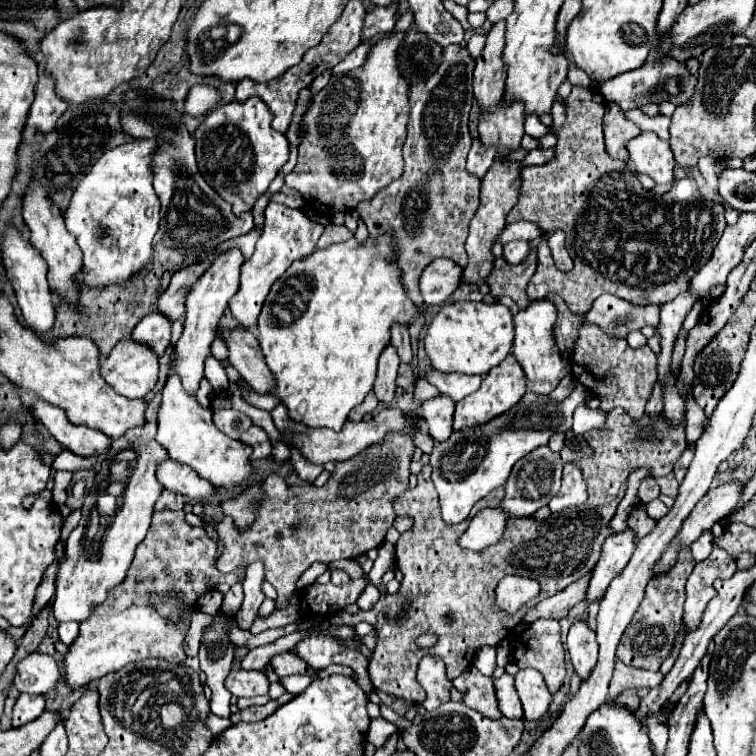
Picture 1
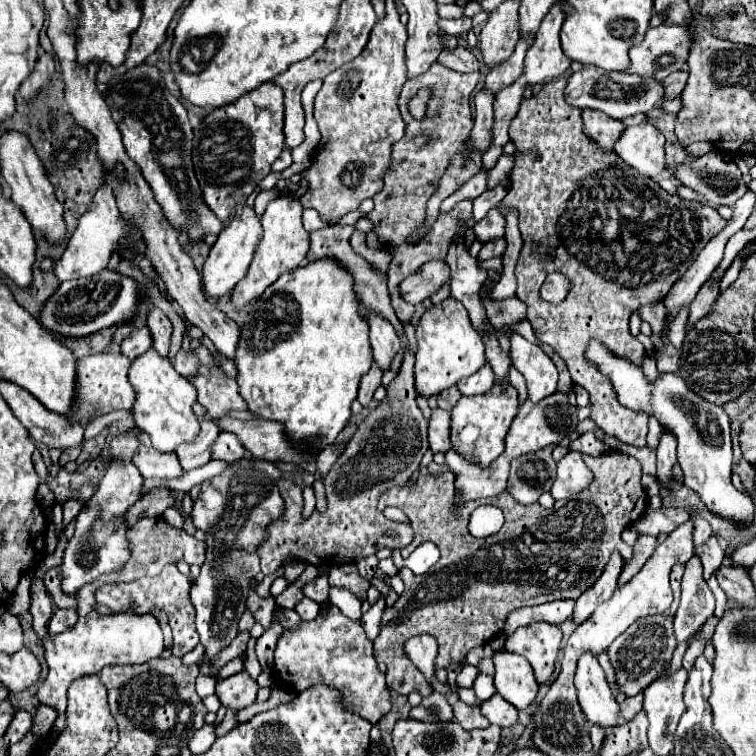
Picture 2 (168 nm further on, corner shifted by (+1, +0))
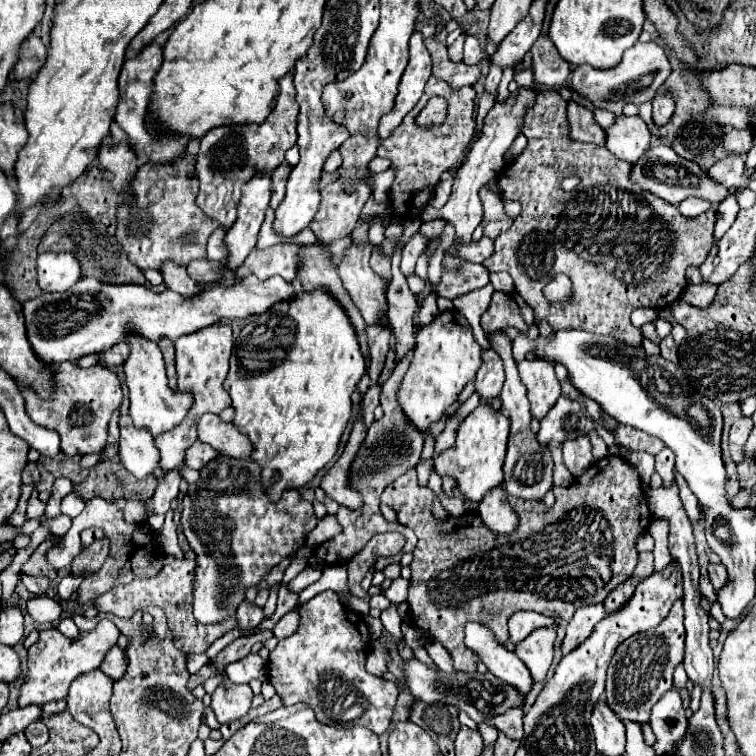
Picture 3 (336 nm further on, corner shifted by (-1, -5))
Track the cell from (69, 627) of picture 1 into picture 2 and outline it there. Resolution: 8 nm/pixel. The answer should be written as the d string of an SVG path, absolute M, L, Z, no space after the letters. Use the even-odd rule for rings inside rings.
M58 609L58 611L52 615L50 623L48 623L48 631L50 631L52 635L60 635L60 633L72 629L74 623L76 623L76 619L78 619L78 615L76 615L74 609Z

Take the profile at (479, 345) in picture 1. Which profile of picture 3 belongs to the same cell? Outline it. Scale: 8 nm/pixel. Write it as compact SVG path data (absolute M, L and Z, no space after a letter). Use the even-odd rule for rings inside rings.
M456 310L438 314L432 324L418 330L416 340L410 368L398 388L398 404L406 420L424 434L458 400L462 388L474 380L482 364L482 348L474 340L468 320Z

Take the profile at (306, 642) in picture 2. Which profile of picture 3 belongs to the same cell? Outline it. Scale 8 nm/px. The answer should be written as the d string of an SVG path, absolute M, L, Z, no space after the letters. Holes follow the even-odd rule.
M326 590L300 606L298 630L278 640L278 646L270 652L268 682L282 698L284 706L304 702L322 724L336 728L364 726L382 734L390 726L398 688L394 682L364 670L368 640L370 634L362 616L344 606L336 592Z

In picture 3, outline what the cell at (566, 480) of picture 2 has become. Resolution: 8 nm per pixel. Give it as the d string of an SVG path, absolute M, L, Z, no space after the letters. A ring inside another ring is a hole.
M586 434L562 444L562 448L564 448L564 464L572 472L574 478L578 478L582 472L586 472L586 468L594 462L592 444Z

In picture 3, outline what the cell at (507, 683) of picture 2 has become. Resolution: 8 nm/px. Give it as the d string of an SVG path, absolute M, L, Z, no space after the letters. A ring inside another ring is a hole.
M468 622L466 624L466 646L480 656L482 664L500 680L512 684L514 688L518 688L518 692L528 694L532 688L532 676L526 670L526 664L522 664L522 660L506 650L494 636L494 632L490 628L486 628L484 624L476 624L476 622Z

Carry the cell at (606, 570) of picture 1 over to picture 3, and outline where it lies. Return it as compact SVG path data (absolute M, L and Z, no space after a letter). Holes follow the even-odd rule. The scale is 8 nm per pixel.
M590 604L586 608L578 608L578 612L574 612L572 620L566 626L566 638L562 642L562 656L570 654L574 648L578 648L578 644L582 644L582 640L590 638L590 632L596 628L602 616L604 616L602 604Z

